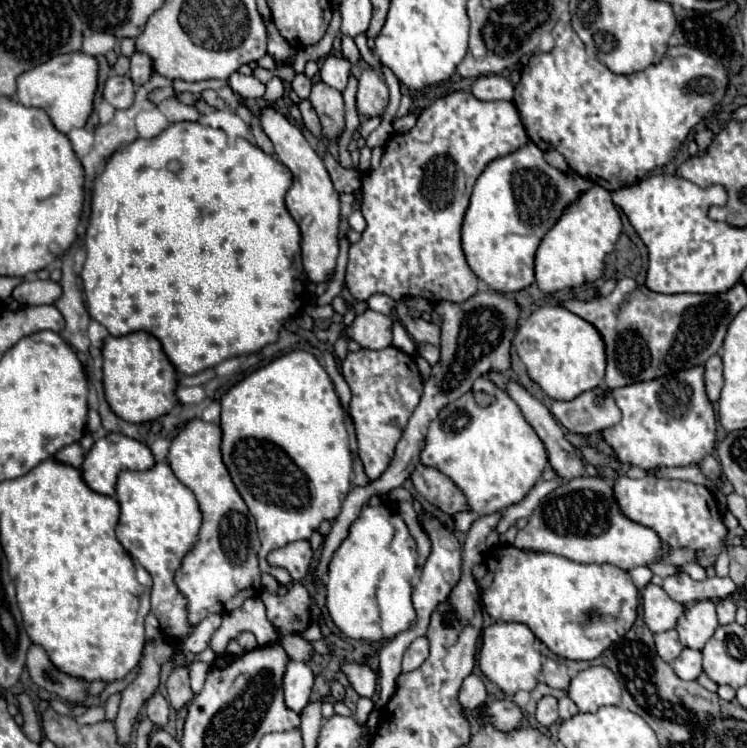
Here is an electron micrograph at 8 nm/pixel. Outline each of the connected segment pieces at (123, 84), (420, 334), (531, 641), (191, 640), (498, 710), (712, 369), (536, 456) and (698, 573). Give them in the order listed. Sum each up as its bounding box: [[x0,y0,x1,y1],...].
[[103,75,135,109],[395,301,441,347],[479,622,541,695],[183,615,221,653],[487,699,523,731],[705,355,723,403],[421,377,547,531],[681,563,707,581]]

